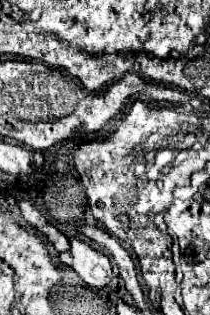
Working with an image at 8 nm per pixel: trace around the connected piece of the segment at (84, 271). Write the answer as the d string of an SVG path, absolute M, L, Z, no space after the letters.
M70 239L70 251L60 255L60 261L72 267L80 279L96 289L104 289L112 281L112 265L106 255L94 251L80 239Z

